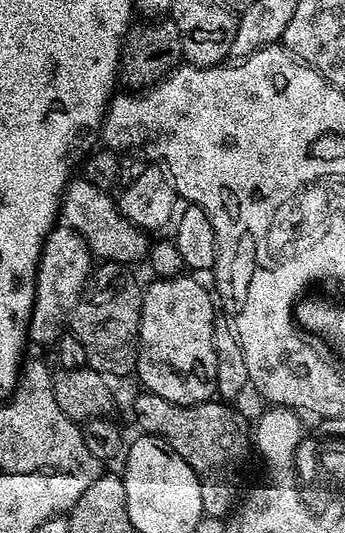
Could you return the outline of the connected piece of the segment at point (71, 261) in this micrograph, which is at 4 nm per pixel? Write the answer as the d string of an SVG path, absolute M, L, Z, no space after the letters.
M57 226L44 240L44 249L40 255L40 265L36 271L36 304L32 307L32 317L28 323L31 343L51 345L59 341L66 317L76 307L84 295L85 287L94 269L92 251L73 228Z

